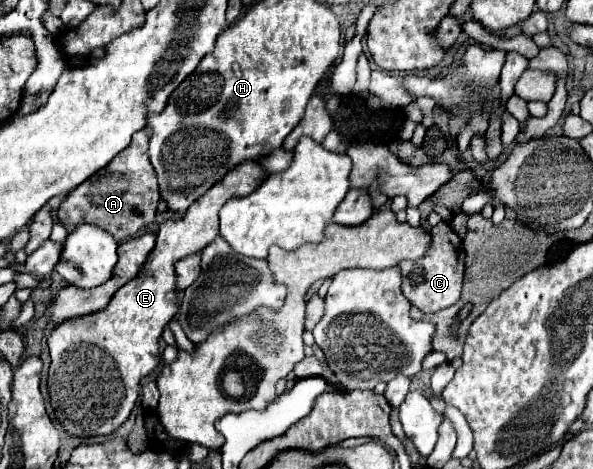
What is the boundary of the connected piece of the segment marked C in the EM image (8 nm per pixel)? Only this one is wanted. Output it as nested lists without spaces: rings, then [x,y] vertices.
[[[440,222],[430,232],[430,250],[420,260],[406,260],[400,262],[402,270],[402,292],[412,302],[412,306],[420,308],[422,312],[438,312],[448,308],[460,300],[462,292],[462,278],[464,278],[464,262],[462,262],[462,244],[454,230]]]

